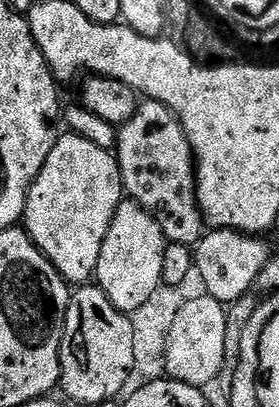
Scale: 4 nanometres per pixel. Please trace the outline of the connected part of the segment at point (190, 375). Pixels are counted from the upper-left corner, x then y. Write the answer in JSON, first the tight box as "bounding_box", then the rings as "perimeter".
{"bounding_box":[165,294,228,389],"perimeter":[[[199,294],[178,304],[176,309],[175,321],[167,334],[165,375],[176,382],[202,389],[206,382],[219,378],[225,366],[228,308],[216,298]]]}

